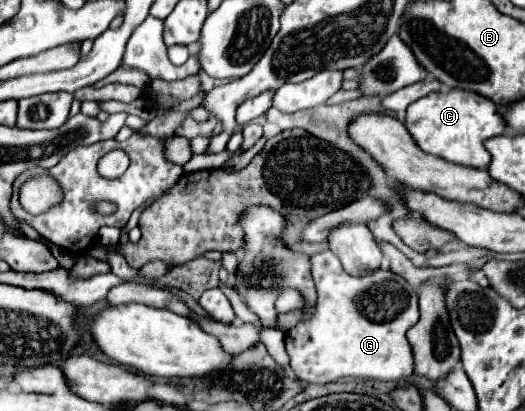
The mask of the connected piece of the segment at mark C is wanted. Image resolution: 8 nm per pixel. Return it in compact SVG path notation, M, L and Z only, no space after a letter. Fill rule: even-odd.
M465 89L429 93L427 97L421 97L419 101L411 103L407 107L405 127L425 153L475 169L487 169L491 163L491 155L483 143L507 131L507 123L501 109L487 97Z

